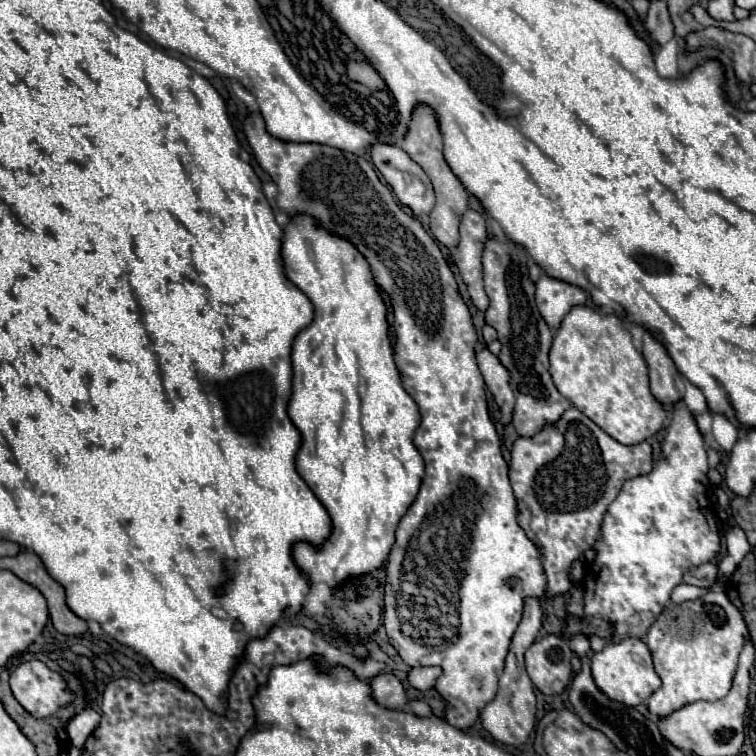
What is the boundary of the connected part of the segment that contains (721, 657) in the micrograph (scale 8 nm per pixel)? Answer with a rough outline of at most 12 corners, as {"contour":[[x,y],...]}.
{"contour":[[724,592],[666,604],[644,638],[662,718],[732,686],[746,632]]}

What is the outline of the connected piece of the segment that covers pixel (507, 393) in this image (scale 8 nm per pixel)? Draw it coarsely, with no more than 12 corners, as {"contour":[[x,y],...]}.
{"contour":[[486,344],[476,354],[486,386],[510,422],[514,392],[510,370]]}

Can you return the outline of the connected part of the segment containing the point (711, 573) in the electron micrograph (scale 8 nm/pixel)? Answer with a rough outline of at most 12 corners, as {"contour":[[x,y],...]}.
{"contour":[[714,562],[686,570],[682,580],[694,586],[710,586],[716,580]]}

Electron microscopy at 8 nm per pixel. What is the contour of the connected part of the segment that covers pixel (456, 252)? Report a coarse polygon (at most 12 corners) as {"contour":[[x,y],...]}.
{"contour":[[462,214],[460,244],[450,250],[478,310],[490,300],[482,282],[484,216]]}

